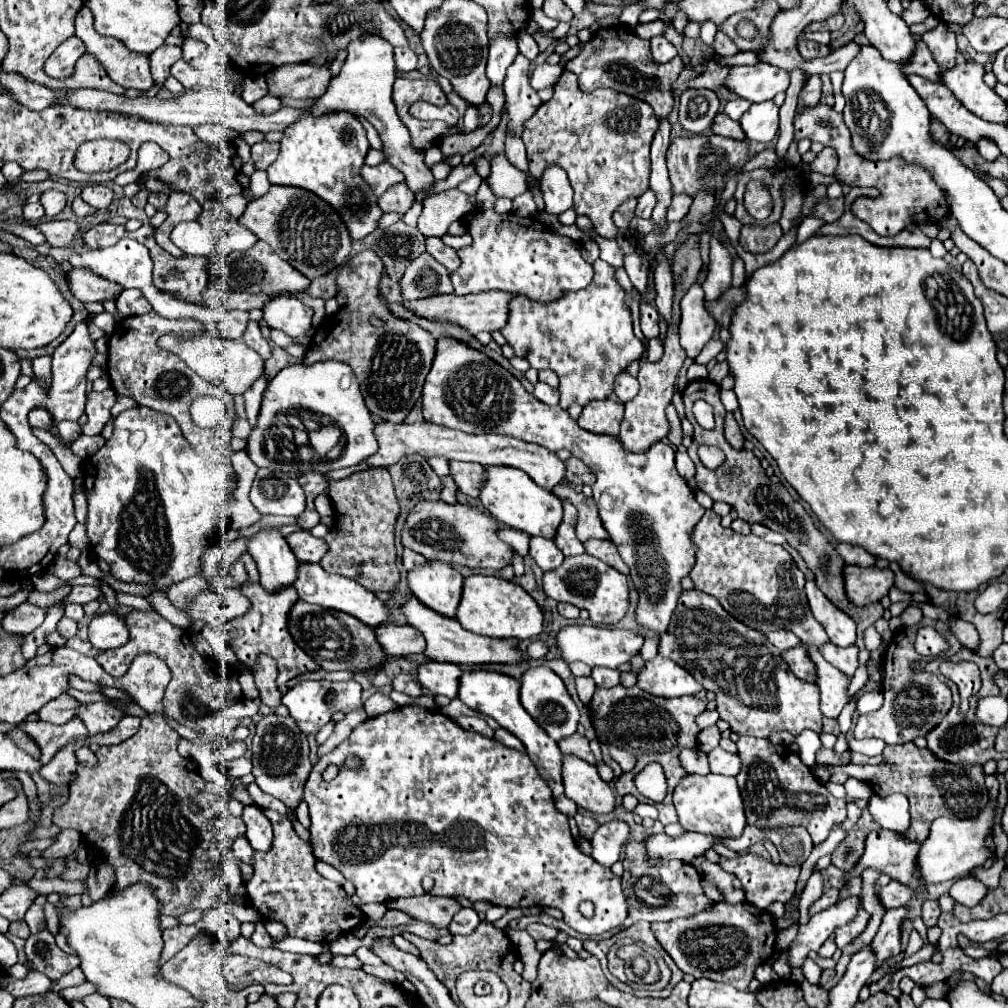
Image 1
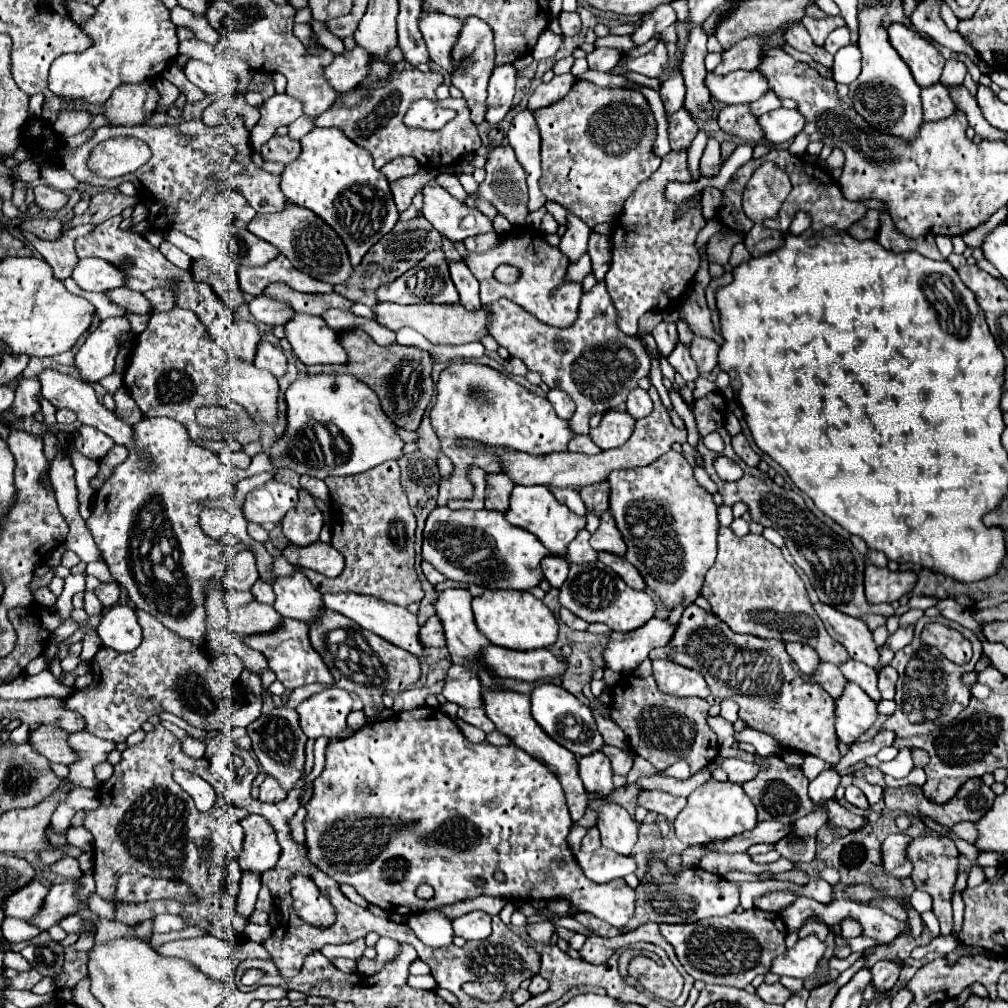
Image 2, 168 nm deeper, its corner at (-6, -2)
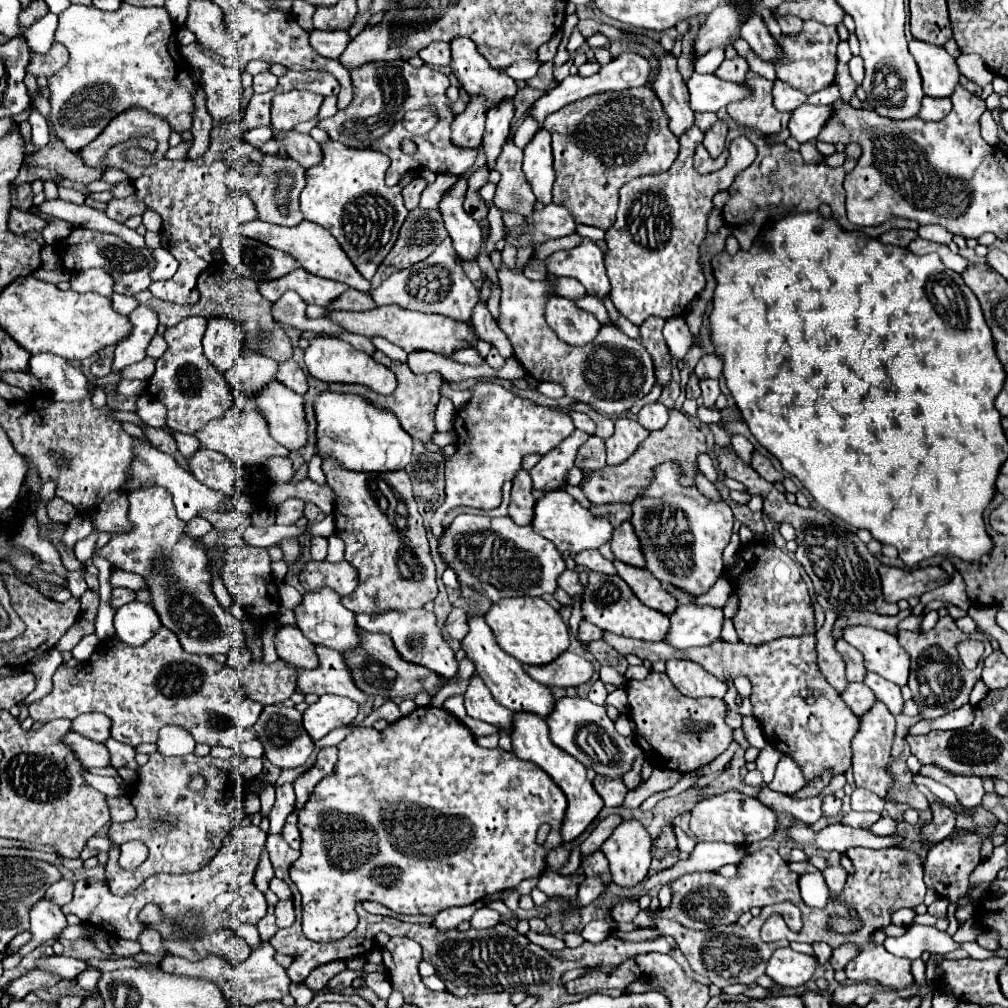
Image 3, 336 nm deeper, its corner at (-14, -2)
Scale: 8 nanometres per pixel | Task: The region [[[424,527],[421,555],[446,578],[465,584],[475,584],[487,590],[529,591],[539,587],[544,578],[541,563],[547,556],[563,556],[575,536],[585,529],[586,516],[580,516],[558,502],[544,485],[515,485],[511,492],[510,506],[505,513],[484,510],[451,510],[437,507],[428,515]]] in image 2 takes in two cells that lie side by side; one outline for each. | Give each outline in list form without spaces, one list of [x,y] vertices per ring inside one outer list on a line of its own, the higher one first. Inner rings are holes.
[[[515,485],[511,492],[510,506],[505,512],[505,516],[511,526],[531,532],[542,542],[547,551],[552,551],[559,556],[567,553],[567,546],[587,525],[586,516],[580,516],[558,502],[544,485]]]
[[[443,506],[434,508],[425,522],[424,540],[421,546],[423,560],[432,564],[438,572],[450,580],[468,585],[475,584],[487,590],[529,591],[539,587],[544,578],[541,568],[542,559],[554,554],[552,551],[547,551],[542,542],[531,532],[511,526],[503,512],[488,509],[451,510]]]

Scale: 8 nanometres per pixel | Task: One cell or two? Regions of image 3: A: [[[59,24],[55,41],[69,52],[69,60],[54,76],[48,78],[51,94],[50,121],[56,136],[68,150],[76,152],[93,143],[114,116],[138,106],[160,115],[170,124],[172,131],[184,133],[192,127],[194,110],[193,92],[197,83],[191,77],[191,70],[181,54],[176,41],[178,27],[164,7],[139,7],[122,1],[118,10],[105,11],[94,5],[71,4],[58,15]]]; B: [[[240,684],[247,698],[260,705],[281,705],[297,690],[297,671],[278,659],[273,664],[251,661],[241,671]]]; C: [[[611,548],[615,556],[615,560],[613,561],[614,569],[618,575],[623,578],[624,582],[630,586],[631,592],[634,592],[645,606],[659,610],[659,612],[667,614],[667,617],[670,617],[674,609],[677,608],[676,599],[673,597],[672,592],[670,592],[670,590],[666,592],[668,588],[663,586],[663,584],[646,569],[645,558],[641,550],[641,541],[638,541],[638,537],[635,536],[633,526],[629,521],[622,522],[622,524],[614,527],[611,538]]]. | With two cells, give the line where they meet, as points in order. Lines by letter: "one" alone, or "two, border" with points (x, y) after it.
A: one
B: one
C: two, border (615, 559), (620, 559), (634, 566), (644, 567)

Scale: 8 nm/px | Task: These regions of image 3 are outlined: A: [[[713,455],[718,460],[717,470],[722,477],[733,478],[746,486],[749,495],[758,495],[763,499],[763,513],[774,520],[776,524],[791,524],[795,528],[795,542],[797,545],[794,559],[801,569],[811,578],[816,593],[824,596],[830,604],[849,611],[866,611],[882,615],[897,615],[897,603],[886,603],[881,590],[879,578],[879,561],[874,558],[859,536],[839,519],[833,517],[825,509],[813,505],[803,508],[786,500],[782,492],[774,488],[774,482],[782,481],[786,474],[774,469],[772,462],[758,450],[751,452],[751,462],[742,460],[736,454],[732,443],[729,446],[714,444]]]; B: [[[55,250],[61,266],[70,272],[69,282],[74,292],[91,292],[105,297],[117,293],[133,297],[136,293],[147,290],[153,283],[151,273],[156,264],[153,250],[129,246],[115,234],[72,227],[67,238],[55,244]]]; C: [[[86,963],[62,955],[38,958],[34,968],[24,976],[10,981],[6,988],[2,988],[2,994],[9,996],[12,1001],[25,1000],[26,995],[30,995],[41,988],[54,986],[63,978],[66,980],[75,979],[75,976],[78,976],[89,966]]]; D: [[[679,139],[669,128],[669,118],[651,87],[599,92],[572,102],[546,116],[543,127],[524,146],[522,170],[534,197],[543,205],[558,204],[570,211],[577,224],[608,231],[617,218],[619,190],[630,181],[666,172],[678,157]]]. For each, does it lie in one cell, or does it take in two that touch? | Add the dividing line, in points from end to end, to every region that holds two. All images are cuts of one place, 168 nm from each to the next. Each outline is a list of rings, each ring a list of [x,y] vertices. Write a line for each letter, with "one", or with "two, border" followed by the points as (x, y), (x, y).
A: two, border (749, 463), (755, 471), (773, 483)
B: two, border (70, 272), (89, 267), (102, 267), (113, 279), (112, 289), (114, 292)
C: two, border (34, 968), (59, 975), (62, 978)
D: two, border (543, 126), (550, 135), (554, 171), (551, 190), (553, 202)

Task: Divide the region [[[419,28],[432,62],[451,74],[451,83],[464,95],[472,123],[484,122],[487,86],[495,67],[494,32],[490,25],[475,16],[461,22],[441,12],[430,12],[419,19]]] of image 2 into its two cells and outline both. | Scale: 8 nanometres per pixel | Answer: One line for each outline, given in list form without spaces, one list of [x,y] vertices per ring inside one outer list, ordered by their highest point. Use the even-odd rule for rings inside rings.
[[[430,12],[419,19],[419,28],[432,62],[454,74],[456,66],[453,50],[461,33],[463,22],[441,12]]]
[[[475,16],[468,17],[463,22],[461,33],[457,44],[453,50],[453,61],[456,71],[451,75],[451,83],[456,86],[464,95],[468,109],[470,109],[470,120],[473,124],[484,122],[486,114],[486,97],[489,78],[495,67],[495,49],[494,49],[494,32],[486,21],[480,20]]]

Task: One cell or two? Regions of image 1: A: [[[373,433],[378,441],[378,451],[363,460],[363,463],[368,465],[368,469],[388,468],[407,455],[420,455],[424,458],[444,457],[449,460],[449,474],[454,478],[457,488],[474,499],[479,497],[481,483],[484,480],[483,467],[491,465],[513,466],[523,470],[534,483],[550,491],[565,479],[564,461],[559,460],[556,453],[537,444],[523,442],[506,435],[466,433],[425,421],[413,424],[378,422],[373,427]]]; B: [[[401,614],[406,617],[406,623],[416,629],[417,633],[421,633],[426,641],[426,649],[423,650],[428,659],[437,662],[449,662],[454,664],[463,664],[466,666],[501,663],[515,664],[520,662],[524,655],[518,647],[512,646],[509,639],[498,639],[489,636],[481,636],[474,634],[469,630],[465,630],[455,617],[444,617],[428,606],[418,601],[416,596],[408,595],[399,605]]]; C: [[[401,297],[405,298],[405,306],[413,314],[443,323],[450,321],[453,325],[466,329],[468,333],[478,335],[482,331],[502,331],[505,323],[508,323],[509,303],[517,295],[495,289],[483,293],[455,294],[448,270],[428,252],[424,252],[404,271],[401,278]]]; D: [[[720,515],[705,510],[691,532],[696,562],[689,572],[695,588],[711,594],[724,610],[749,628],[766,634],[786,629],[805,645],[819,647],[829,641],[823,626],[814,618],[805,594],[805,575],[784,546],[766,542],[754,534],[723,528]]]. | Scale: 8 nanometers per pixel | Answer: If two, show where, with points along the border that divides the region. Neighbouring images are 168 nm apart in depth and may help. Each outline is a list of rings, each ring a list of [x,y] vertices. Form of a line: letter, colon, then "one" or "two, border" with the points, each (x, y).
A: two, border (449, 461), (451, 459), (474, 461), (482, 467)
B: one
C: two, border (453, 293), (439, 293), (405, 301)
D: one

